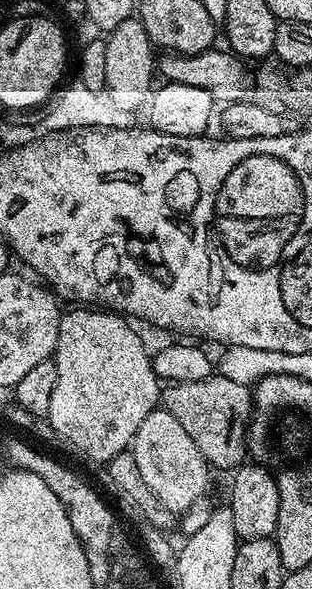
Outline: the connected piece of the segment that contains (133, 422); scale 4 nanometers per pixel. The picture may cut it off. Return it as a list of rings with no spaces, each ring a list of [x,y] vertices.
[[[75,307],[72,313],[64,312],[59,318],[59,334],[57,335],[57,347],[53,354],[53,360],[57,367],[57,387],[53,387],[53,400],[49,402],[49,411],[46,420],[51,421],[51,429],[59,437],[64,437],[79,453],[84,453],[91,461],[106,463],[113,460],[118,453],[124,452],[134,442],[137,431],[146,417],[153,412],[161,401],[161,379],[155,374],[152,354],[147,354],[143,341],[130,329],[128,318],[114,311],[96,311],[91,307]]]

